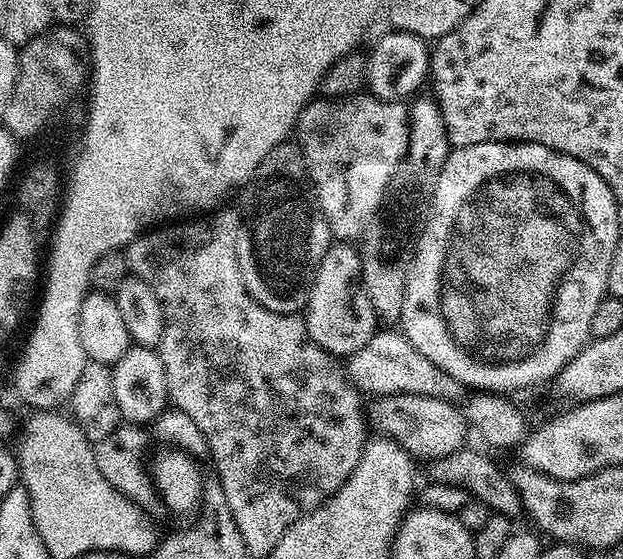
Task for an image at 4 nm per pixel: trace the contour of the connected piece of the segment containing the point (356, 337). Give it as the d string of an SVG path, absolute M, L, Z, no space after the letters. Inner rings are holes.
M338 241L326 250L324 261L316 269L304 318L312 341L335 357L352 356L372 341L379 322L362 284L362 256L357 246Z

